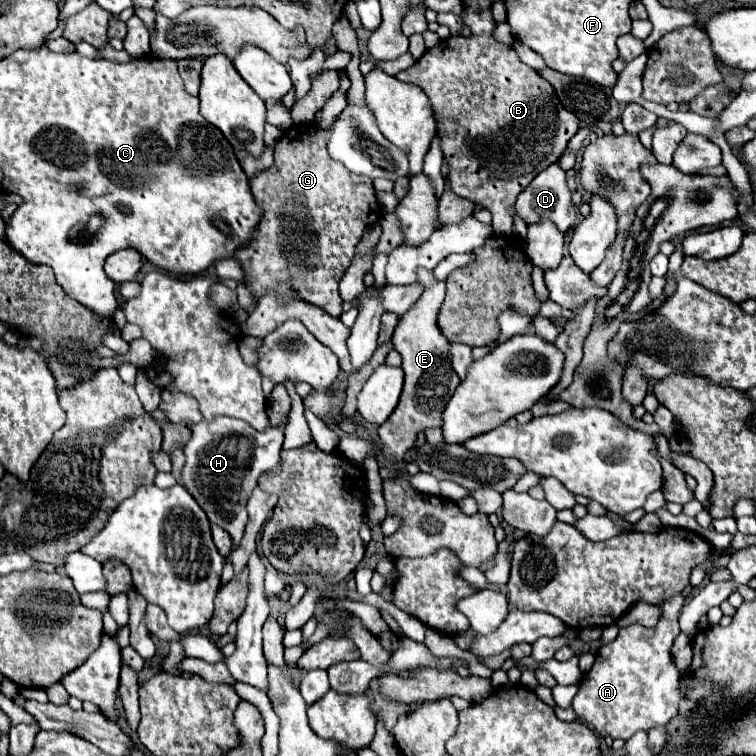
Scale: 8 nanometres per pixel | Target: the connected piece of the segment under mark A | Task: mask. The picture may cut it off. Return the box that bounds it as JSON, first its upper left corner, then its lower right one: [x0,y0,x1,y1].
[573,594,683,740]

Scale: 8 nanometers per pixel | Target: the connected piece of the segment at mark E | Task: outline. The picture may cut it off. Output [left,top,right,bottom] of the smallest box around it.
[379,268,461,464]

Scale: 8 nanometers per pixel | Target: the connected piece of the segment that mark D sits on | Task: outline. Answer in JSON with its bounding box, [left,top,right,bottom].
[517,164,577,232]

